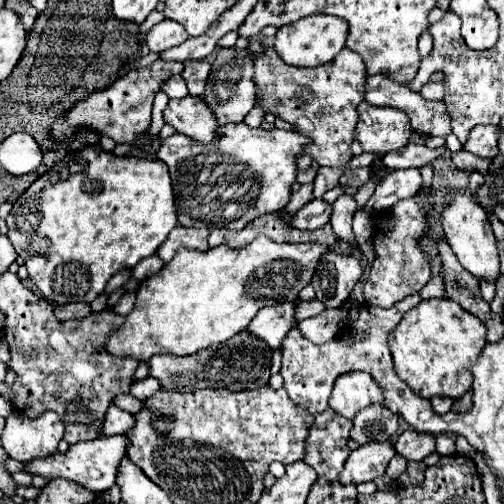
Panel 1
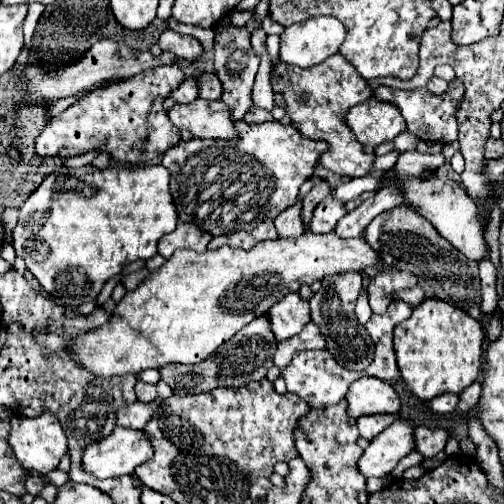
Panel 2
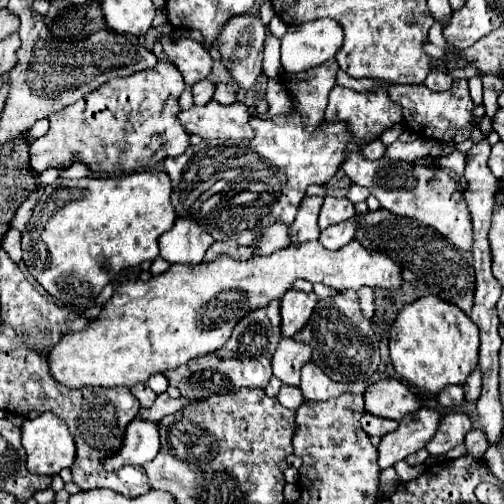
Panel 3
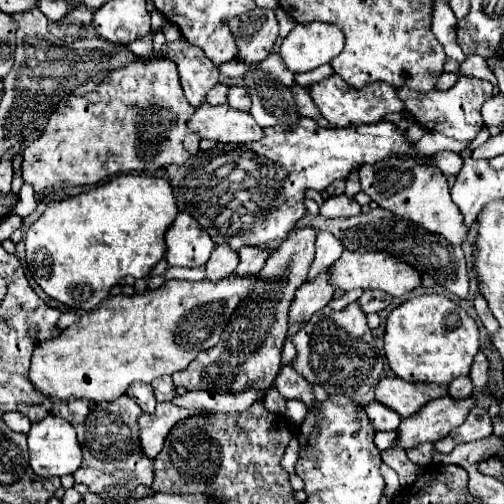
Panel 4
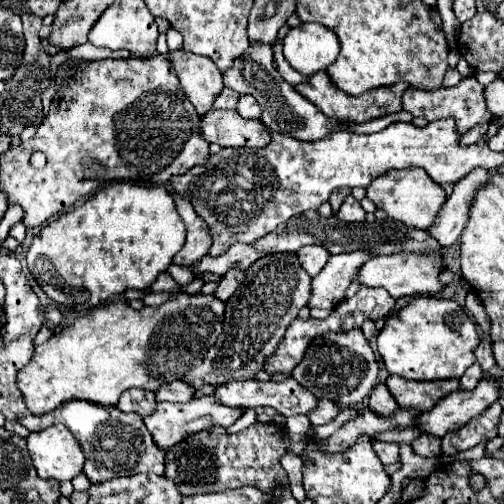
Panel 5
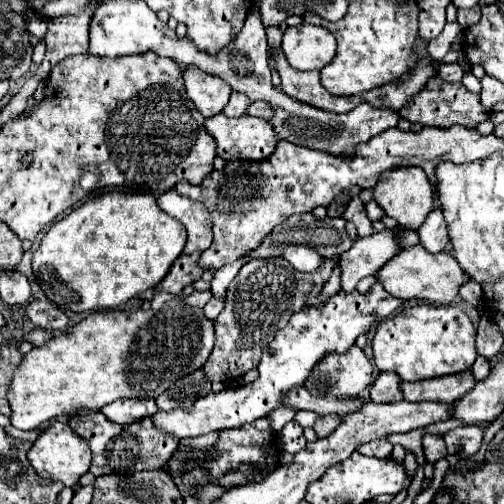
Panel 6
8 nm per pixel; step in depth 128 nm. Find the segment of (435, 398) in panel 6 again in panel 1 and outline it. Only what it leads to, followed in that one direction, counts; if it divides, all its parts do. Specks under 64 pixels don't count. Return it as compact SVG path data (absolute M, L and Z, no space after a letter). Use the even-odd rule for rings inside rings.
M348 372L338 376L328 404L344 418L354 418L360 408L372 402L382 402L382 392L372 376L366 372Z

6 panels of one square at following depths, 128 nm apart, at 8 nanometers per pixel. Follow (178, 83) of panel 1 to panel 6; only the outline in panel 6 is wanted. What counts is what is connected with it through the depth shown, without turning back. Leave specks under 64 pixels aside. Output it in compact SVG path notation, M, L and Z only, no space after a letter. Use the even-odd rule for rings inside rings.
M232 92L230 100L228 100L226 108L224 108L224 114L226 114L226 116L242 116L242 114L246 112L248 104L250 104L248 96L244 96L244 94L240 94L240 92Z

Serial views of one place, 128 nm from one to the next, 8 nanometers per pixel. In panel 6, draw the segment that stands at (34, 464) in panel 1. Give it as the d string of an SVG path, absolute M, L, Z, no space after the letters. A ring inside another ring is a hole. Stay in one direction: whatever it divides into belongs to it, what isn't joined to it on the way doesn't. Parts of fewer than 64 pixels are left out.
M374 284L368 294L358 294L356 290L346 294L338 292L334 294L322 308L306 306L300 312L292 316L292 320L276 332L272 344L264 348L262 360L260 360L260 376L252 384L244 384L236 390L220 390L210 392L208 396L196 400L190 408L174 408L174 410L158 410L152 418L154 426L166 434L174 434L178 440L182 438L196 438L202 434L208 434L212 430L226 430L236 428L240 424L248 424L252 420L264 418L270 410L280 406L280 396L296 386L304 384L310 370L314 368L316 360L324 356L326 352L346 352L354 340L368 332L370 326L378 320L378 316L388 318L402 306L402 300L390 296L382 284Z

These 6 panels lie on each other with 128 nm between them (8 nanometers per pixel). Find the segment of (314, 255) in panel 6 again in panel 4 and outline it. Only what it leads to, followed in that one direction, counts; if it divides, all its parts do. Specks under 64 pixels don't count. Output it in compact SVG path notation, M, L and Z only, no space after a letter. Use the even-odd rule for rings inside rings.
M318 232L318 238L316 238L316 256L314 256L314 262L312 262L312 268L310 268L310 278L316 278L326 266L334 264L340 254L342 254L344 246L340 242L340 238L336 238L332 232Z

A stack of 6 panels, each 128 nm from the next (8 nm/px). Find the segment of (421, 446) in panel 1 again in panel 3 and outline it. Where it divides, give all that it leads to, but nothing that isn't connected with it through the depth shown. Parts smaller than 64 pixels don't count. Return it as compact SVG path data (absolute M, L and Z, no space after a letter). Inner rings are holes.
M456 412L446 414L440 420L434 438L426 444L426 450L432 456L446 454L450 448L454 448L454 446L464 442L464 436L466 436L466 432L470 428L472 428L472 420L466 414L456 414Z

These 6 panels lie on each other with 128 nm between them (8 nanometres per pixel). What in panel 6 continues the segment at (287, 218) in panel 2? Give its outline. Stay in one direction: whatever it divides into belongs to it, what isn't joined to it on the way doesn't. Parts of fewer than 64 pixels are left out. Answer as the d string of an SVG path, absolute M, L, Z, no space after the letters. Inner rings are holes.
M212 296L210 302L204 306L204 314L206 314L206 318L216 318L222 312L222 308L224 308L224 298L220 300L220 298Z

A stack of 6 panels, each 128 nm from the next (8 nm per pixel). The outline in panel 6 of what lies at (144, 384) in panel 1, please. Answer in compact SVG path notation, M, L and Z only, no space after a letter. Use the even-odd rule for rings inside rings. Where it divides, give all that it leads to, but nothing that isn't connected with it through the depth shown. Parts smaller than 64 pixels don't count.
M124 398L102 408L106 418L118 424L132 424L136 420L152 416L156 410L158 406L154 400L142 400L142 398Z

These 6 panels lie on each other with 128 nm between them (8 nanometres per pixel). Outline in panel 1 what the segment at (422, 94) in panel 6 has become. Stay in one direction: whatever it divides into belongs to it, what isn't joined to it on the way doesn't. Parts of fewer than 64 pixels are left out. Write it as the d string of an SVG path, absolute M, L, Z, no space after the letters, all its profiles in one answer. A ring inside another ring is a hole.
M366 76L366 102L406 112L410 126L416 132L432 136L448 136L452 132L442 102L426 102L418 92L404 88L402 84L392 84L386 76Z

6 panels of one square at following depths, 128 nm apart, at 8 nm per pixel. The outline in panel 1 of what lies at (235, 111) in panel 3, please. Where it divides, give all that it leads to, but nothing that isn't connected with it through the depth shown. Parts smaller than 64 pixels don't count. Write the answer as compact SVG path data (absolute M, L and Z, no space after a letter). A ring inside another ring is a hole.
M184 96L178 100L170 100L164 110L164 122L174 126L176 132L182 132L198 142L212 142L218 132L216 118L212 110L194 96Z

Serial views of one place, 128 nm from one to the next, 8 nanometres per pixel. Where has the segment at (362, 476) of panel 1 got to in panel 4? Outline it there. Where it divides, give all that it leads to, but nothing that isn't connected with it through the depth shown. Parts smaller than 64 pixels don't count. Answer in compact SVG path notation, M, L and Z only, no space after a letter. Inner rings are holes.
M450 396L432 400L424 404L416 414L404 418L398 426L398 438L394 446L398 448L416 448L424 442L436 442L444 438L452 428L464 422L464 416L474 406L474 400L452 400Z

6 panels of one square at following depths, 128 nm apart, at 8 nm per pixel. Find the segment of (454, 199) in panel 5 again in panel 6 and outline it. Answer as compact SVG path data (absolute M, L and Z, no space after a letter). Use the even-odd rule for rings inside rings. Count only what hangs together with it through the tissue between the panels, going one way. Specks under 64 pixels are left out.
M434 208L428 218L424 220L424 224L418 228L422 246L428 248L428 252L438 254L442 250L446 250L446 246L450 244L450 236L448 236L448 226L442 214L442 208Z

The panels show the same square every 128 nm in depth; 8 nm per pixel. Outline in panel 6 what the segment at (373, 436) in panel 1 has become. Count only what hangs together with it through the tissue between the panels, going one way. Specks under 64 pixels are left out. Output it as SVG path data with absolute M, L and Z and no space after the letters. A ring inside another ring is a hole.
M382 372L374 384L370 386L370 400L372 402L398 402L400 396L400 378L394 372Z

